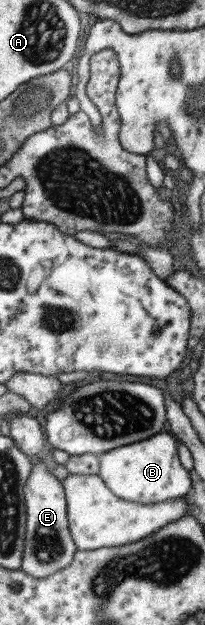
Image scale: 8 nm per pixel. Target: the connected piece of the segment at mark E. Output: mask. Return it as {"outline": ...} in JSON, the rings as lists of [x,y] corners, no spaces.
{"outline":[[[38,462],[33,465],[29,483],[25,487],[27,503],[27,532],[25,537],[25,554],[21,569],[32,577],[50,577],[73,563],[77,553],[69,526],[68,503],[63,482],[58,481],[49,472],[46,463]]]}

